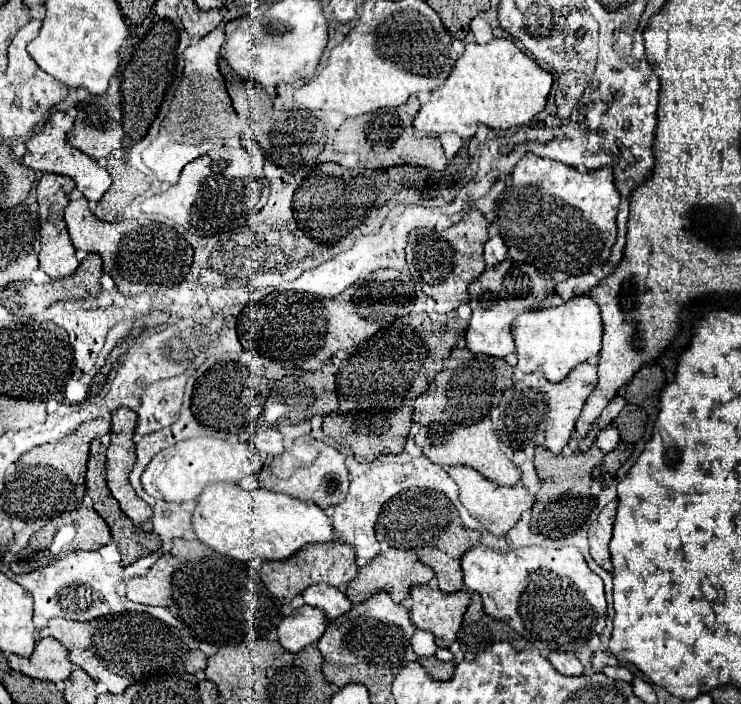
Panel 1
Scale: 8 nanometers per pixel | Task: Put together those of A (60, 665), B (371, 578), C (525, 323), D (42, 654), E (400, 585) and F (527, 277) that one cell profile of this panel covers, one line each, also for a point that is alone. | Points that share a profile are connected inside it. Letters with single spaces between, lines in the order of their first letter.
A D
B E
C
F

